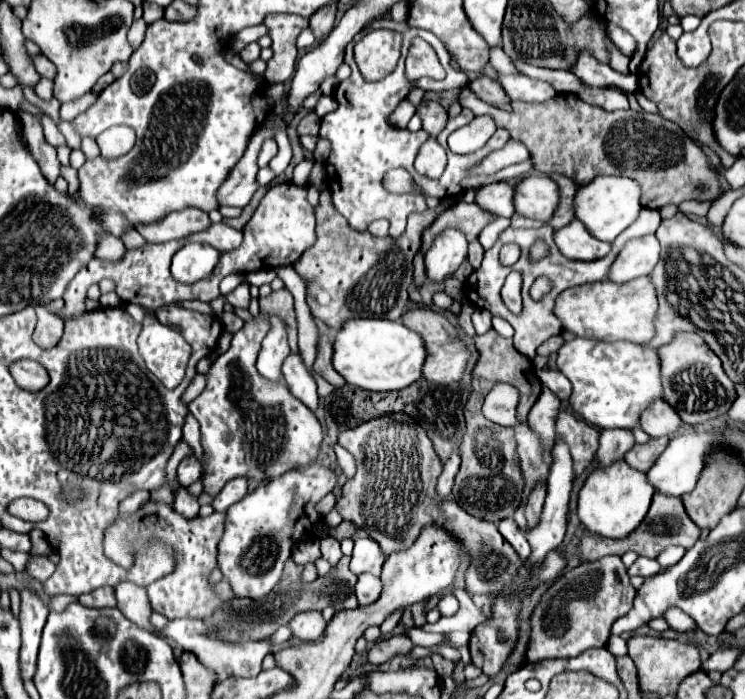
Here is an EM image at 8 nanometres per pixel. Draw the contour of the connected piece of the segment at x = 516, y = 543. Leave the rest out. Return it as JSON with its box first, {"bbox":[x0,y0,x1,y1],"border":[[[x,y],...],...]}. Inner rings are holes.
{"bbox":[498,517,530,557],"border":[[[506,517],[498,523],[498,529],[500,533],[506,537],[506,541],[518,549],[518,555],[520,557],[528,557],[530,555],[530,543],[526,541],[526,531],[520,531],[520,527],[516,525],[514,517]]]}

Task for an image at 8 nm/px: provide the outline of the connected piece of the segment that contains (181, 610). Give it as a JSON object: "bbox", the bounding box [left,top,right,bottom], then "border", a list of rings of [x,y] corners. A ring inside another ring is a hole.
{"bbox":[104,501,224,619],"border":[[[148,501],[144,503],[136,513],[120,513],[116,521],[104,531],[104,553],[108,559],[112,559],[116,565],[130,569],[132,555],[138,545],[148,541],[150,537],[162,537],[170,541],[170,545],[176,549],[178,565],[174,573],[168,577],[154,581],[146,587],[150,605],[156,613],[162,613],[168,619],[176,617],[198,617],[206,619],[214,615],[214,609],[222,609],[224,601],[222,597],[212,589],[210,573],[216,567],[216,545],[222,539],[224,533],[224,513],[212,513],[210,517],[182,517],[172,507]]]}

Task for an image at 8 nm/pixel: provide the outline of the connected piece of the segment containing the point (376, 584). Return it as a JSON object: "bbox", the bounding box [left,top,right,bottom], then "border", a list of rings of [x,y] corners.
{"bbox":[356,573,382,605],"border":[[[364,573],[358,577],[356,583],[356,597],[360,601],[360,605],[370,605],[374,603],[382,593],[382,581],[380,577],[374,577],[370,573]]]}

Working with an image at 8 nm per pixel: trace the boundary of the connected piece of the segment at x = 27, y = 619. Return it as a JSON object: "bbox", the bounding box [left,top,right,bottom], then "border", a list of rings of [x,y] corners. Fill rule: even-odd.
{"bbox":[19,591,48,679],"border":[[[22,591],[20,597],[22,597],[19,620],[22,631],[20,669],[22,669],[22,679],[32,679],[36,672],[40,635],[48,617],[48,607],[32,591]]]}

